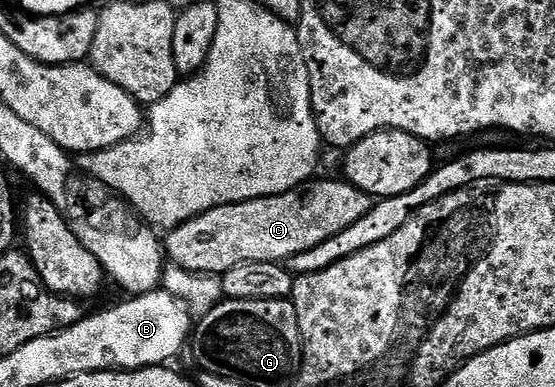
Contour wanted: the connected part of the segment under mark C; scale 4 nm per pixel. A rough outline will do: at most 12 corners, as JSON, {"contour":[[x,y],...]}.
{"contour":[[346,181],[214,207],[166,232],[166,258],[221,277],[283,263],[361,221]]}

